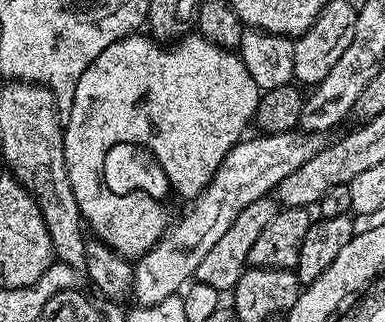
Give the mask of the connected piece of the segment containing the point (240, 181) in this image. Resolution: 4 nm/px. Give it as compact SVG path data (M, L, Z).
M298 129L280 134L259 134L254 136L255 138L251 137L244 137L227 153L225 160L221 160L217 172L209 180L209 184L190 203L191 211L176 226L175 223L168 225L167 231L163 233L159 243L134 263L133 284L130 293L135 294L134 301L138 305L152 306L161 304L161 300L166 298L176 297L194 279L197 264L201 264L201 260L205 260L205 256L209 252L213 252L213 244L217 244L217 240L221 240L221 236L225 236L225 232L233 225L233 220L237 220L237 215L245 208L249 208L249 204L253 204L253 200L268 197L281 184L281 180L285 180L285 176L289 176L289 172L297 172L297 168L301 168L301 164L305 164L305 160L313 160L313 156L317 156L317 152L321 152L325 145L322 133L304 133Z

